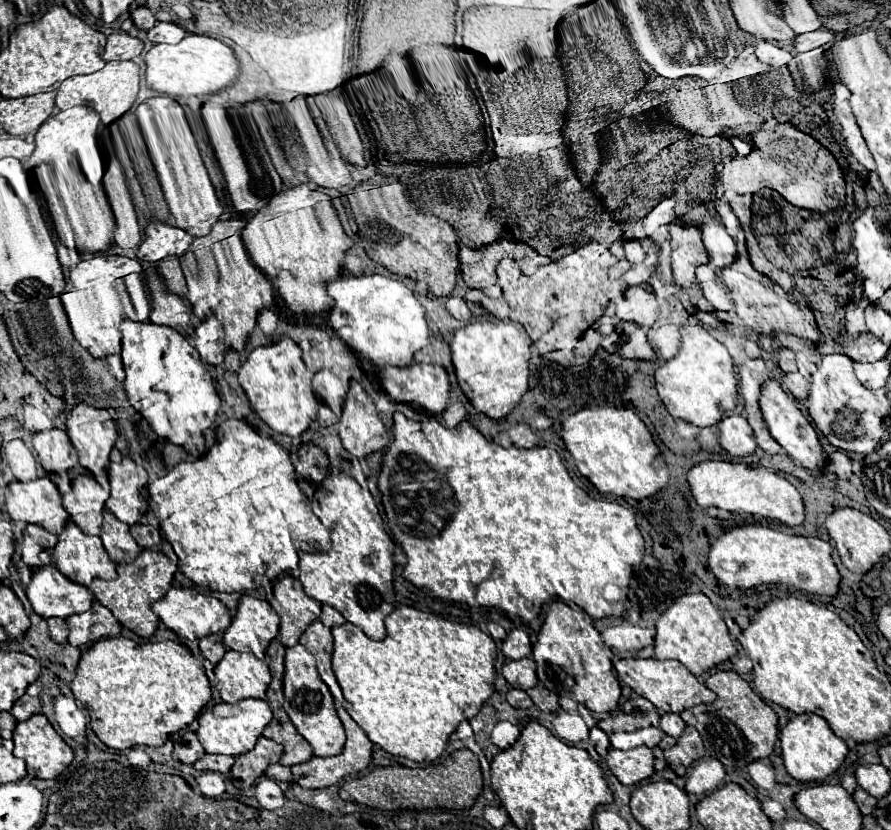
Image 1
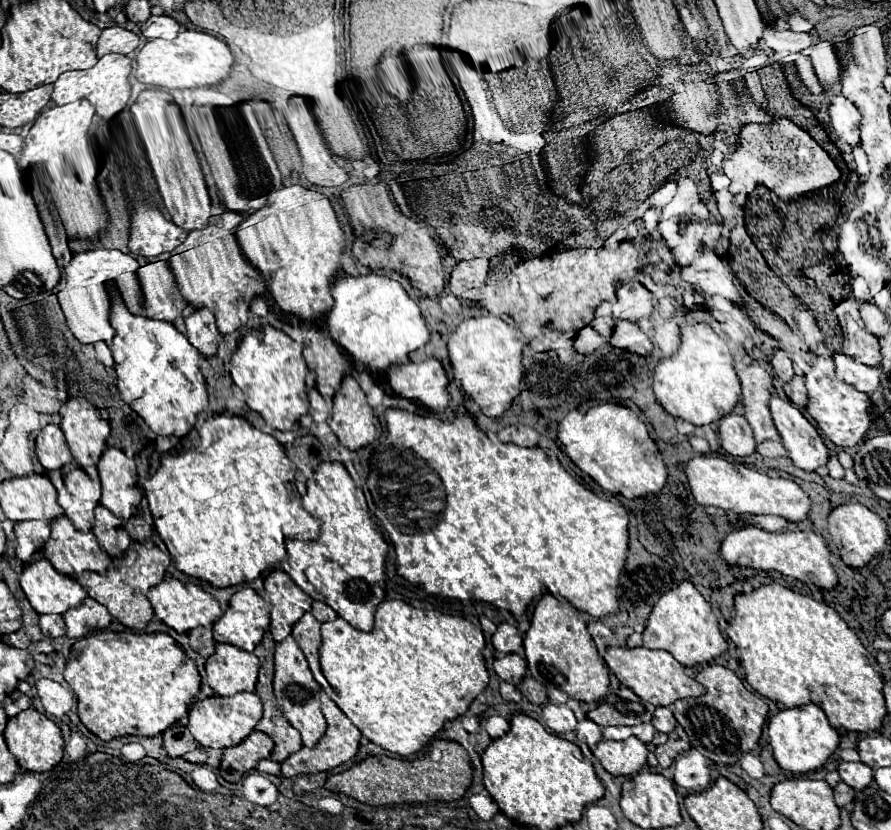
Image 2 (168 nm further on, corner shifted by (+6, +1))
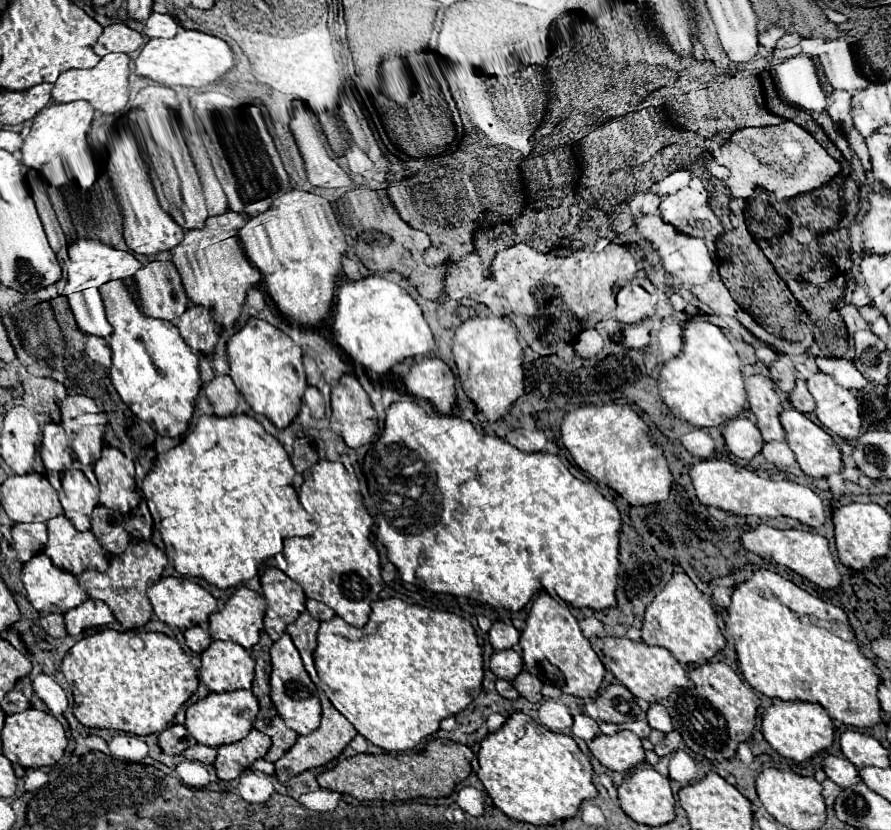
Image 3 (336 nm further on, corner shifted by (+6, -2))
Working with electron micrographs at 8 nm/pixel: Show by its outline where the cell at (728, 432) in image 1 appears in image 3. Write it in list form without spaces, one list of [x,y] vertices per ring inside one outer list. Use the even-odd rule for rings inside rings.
[[[734,417],[732,421],[728,421],[722,435],[726,439],[728,451],[740,459],[752,459],[764,445],[758,427],[746,417]]]

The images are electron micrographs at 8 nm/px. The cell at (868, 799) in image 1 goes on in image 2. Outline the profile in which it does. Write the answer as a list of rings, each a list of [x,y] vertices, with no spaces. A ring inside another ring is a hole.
[[[838,782],[834,786],[834,802],[838,808],[844,808],[844,806],[850,806],[852,804],[852,796],[854,796],[854,790],[848,788],[844,782]]]

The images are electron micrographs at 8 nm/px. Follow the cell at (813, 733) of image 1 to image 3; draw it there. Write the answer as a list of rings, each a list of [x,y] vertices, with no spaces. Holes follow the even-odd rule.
[[[774,703],[764,715],[762,715],[762,733],[764,739],[770,743],[774,751],[778,751],[780,757],[804,765],[810,763],[818,753],[826,751],[834,741],[834,723],[828,717],[826,709],[818,703]]]

